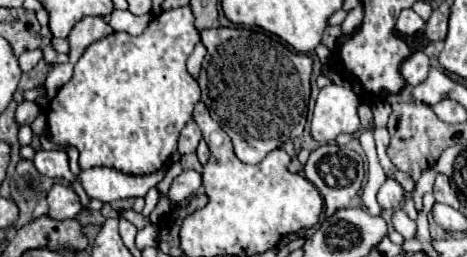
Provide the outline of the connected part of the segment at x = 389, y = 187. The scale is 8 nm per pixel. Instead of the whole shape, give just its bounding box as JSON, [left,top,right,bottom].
[378,178,404,210]

